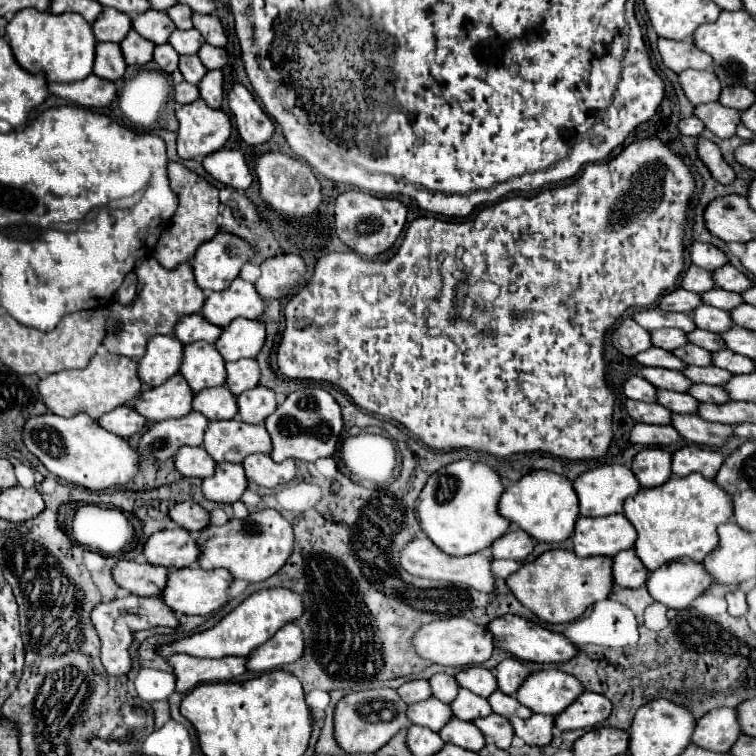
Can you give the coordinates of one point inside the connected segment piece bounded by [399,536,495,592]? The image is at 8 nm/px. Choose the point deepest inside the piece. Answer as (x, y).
(421, 557)

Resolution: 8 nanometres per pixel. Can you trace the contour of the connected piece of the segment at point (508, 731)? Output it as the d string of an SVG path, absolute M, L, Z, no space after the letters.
M489 714L487 718L479 718L473 720L473 724L483 732L483 736L487 740L491 740L495 746L499 748L507 748L511 746L511 738L513 738L513 728L509 724L507 718L501 718L499 714Z

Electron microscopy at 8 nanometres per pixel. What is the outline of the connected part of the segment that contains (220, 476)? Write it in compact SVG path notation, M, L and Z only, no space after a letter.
M221 462L215 466L215 474L203 480L203 494L213 502L233 504L247 488L245 470L241 464Z

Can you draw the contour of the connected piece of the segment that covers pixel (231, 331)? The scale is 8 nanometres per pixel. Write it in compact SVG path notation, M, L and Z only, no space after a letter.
M237 318L231 326L225 326L215 342L215 348L225 362L235 362L241 358L255 358L259 348L265 344L265 328L257 320Z

